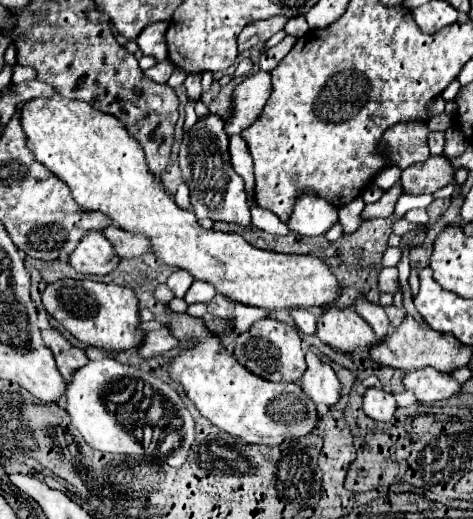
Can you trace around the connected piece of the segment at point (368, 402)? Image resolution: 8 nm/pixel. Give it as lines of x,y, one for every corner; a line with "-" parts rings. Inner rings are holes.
368,388
362,398
362,410
374,420
388,422
394,416
396,400
384,388

